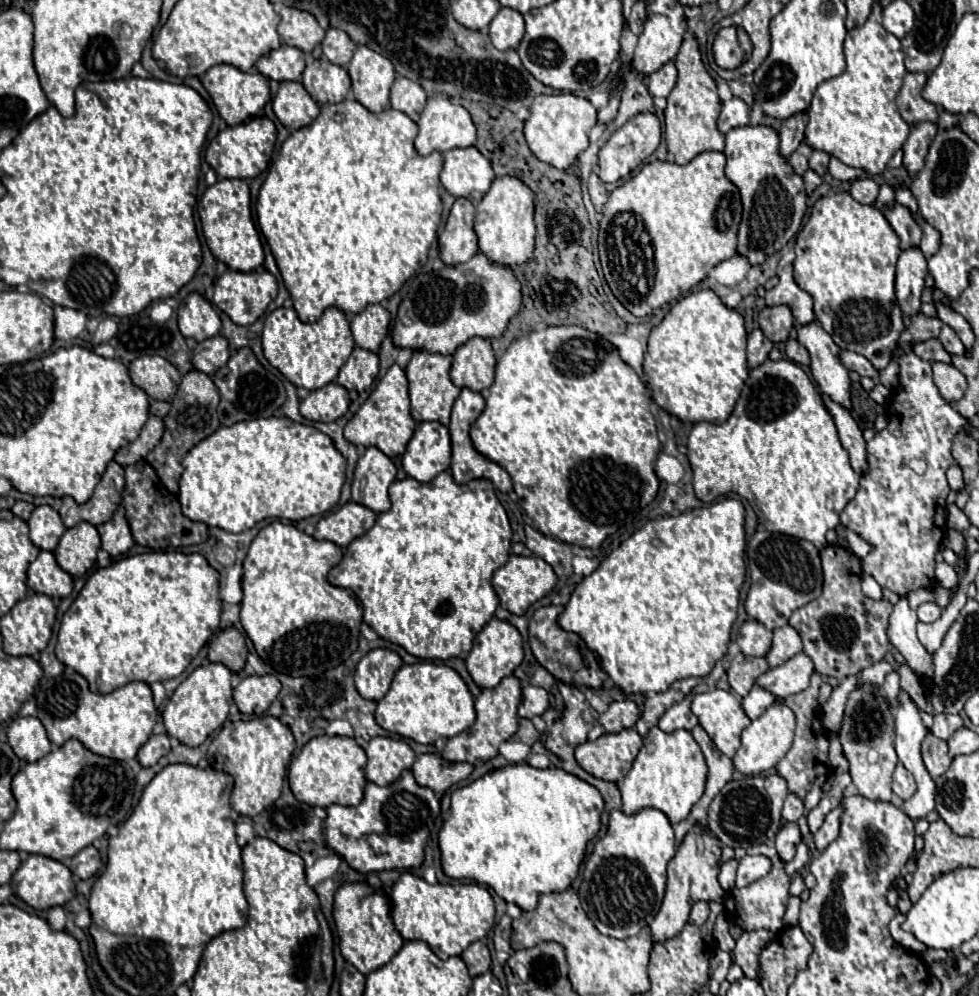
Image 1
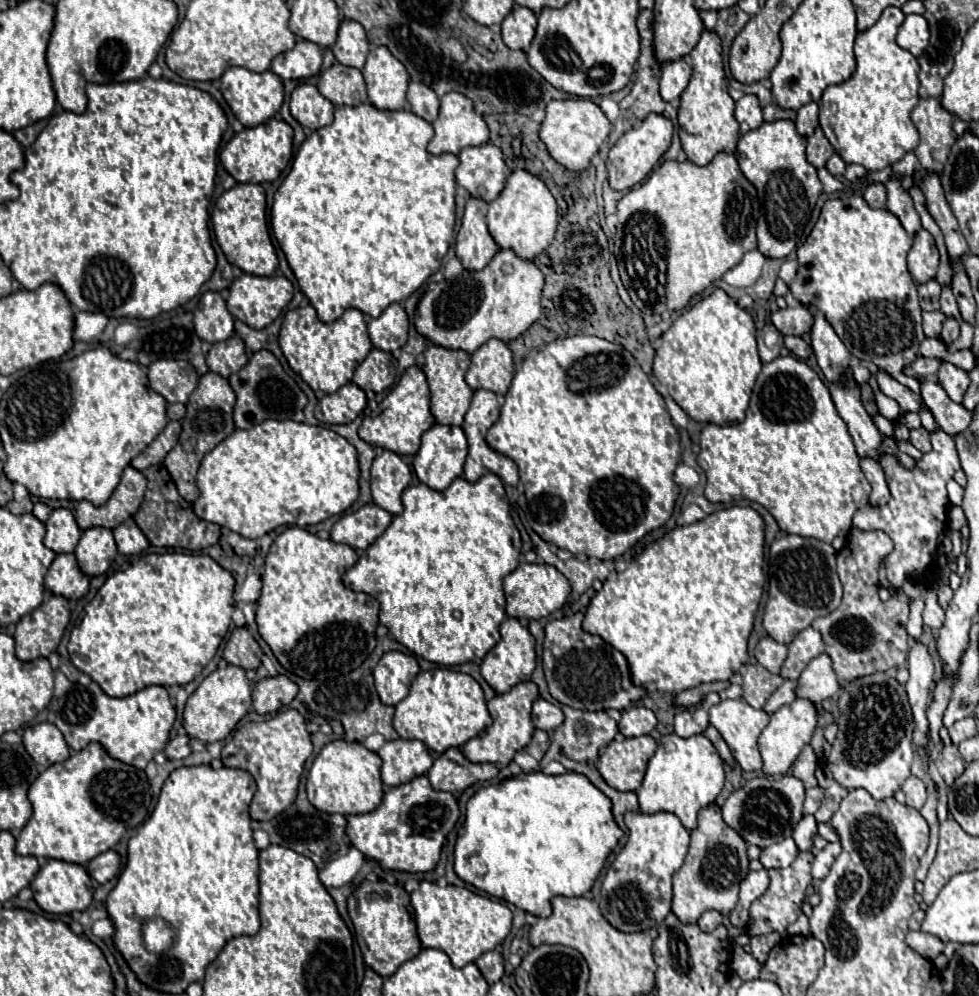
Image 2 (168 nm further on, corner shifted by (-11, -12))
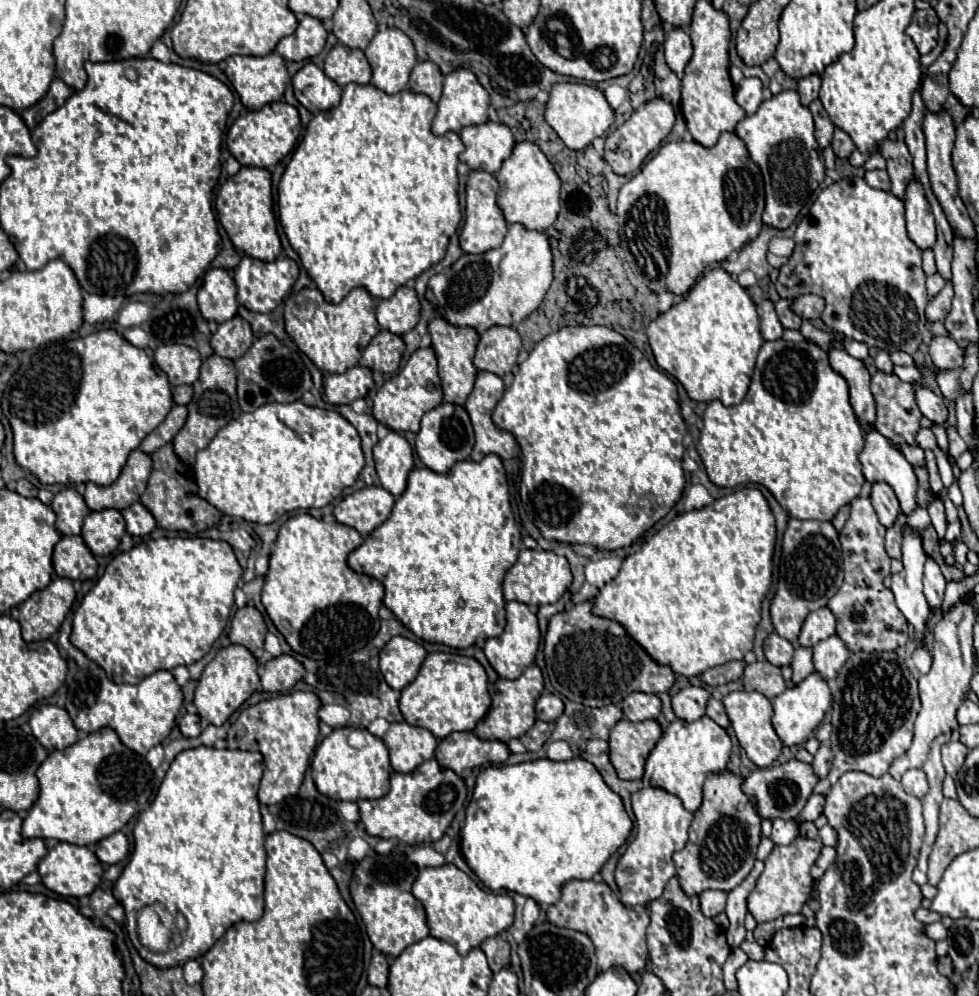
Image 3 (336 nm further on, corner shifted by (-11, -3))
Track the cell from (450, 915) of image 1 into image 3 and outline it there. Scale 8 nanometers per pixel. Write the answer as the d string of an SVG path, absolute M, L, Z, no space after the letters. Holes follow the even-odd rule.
M455 864L423 868L413 884L413 896L423 904L427 912L431 936L449 942L463 956L471 948L477 948L485 938L497 936L513 924L513 898L507 894L493 894L481 890Z

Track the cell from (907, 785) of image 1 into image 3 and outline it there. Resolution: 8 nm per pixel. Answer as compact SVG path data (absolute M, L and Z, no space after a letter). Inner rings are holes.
M907 770L901 778L901 784L905 788L907 794L913 794L917 798L923 798L929 790L929 784L927 784L927 776L923 770Z

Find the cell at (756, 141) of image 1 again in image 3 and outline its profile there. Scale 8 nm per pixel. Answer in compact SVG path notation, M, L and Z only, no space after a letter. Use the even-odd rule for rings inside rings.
M783 90L769 100L763 100L755 114L745 116L737 124L735 134L747 144L751 158L763 172L763 222L775 228L787 228L825 178L825 164L821 158L821 148L815 140L813 116L809 108L799 102L797 90Z

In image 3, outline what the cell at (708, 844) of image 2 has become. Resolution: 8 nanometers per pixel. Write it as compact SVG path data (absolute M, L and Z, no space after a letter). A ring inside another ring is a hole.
M725 770L709 774L703 786L703 804L695 812L689 828L689 840L683 850L673 854L679 884L685 894L701 894L703 890L733 890L751 872L757 846L761 842L761 816L753 810L753 798L741 790L743 778Z

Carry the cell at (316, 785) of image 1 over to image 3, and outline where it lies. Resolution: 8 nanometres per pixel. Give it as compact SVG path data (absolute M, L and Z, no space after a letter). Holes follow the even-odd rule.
M349 726L335 728L315 750L315 756L311 762L311 774L317 790L321 790L321 794L333 800L353 800L353 802L385 796L389 792L389 776L393 772L385 742L365 730L367 746L361 750L355 750L347 742L349 732L351 732Z

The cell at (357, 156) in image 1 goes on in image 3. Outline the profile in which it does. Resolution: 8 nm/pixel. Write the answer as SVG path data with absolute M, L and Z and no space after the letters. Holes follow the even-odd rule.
M347 84L341 94L341 102L331 108L323 110L317 116L311 118L307 132L303 140L299 142L297 150L291 156L291 162L287 164L283 178L279 182L279 220L281 226L293 246L293 250L299 254L307 274L315 280L319 290L323 292L327 302L339 304L353 288L367 288L375 298L391 298L395 290L409 280L417 278L421 272L425 272L429 266L437 264L445 252L449 238L455 234L461 222L461 206L459 206L459 180L457 180L457 164L459 164L459 154L465 150L461 138L457 132L449 132L443 136L435 136L431 132L431 122L435 118L437 104L431 98L425 98L425 94L413 94L409 88L401 90L399 94L385 94L373 84Z

